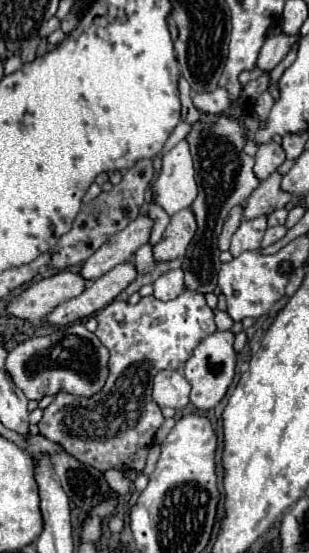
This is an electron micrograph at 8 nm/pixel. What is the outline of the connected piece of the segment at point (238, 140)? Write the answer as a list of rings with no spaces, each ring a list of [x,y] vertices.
[[[218,117],[216,123],[204,123],[204,121],[192,123],[192,129],[186,135],[186,143],[190,145],[190,153],[194,159],[194,171],[196,171],[196,183],[200,189],[198,189],[198,197],[190,205],[196,217],[198,229],[182,259],[184,287],[206,295],[206,293],[212,293],[218,285],[218,271],[222,263],[218,259],[220,251],[216,243],[222,231],[222,223],[228,217],[232,207],[244,205],[244,201],[260,185],[260,181],[252,173],[254,157],[244,153],[246,139],[244,139],[242,127],[230,117]]]

